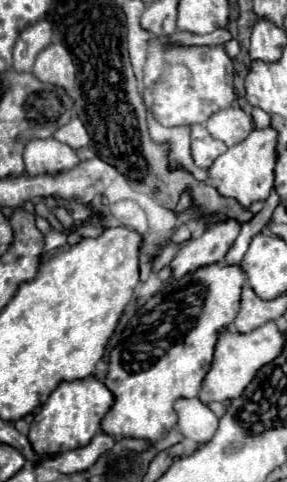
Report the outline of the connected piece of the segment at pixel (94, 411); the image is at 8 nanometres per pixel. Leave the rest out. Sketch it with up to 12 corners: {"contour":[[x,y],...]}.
{"contour":[[95,376],[61,382],[35,414],[39,454],[87,446],[113,406]]}

